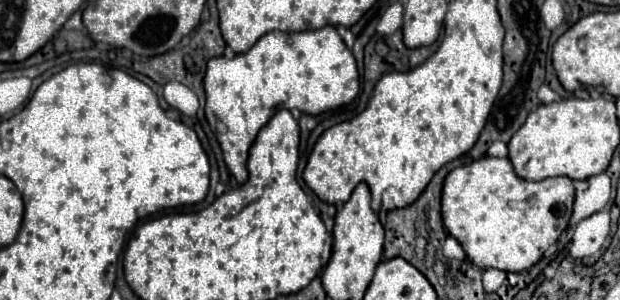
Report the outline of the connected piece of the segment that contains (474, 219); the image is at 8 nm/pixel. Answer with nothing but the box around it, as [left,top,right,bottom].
[441,157,575,271]

